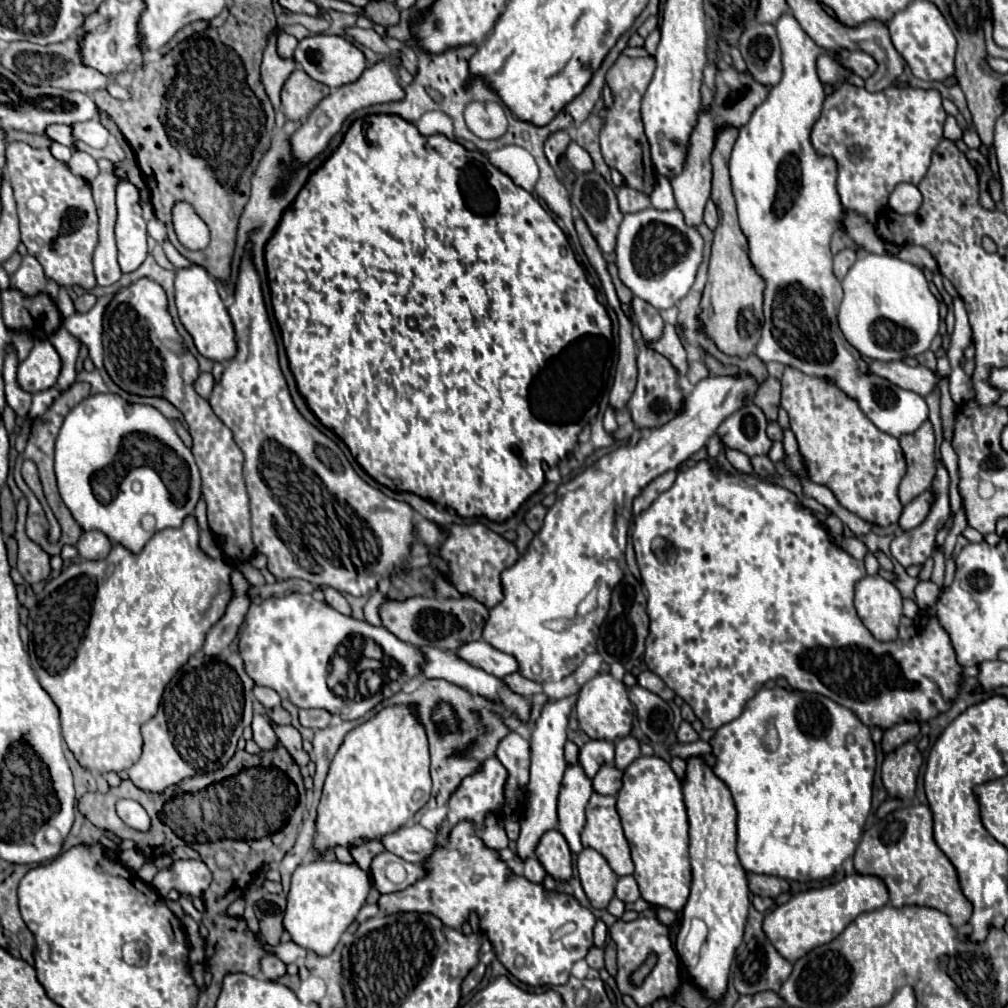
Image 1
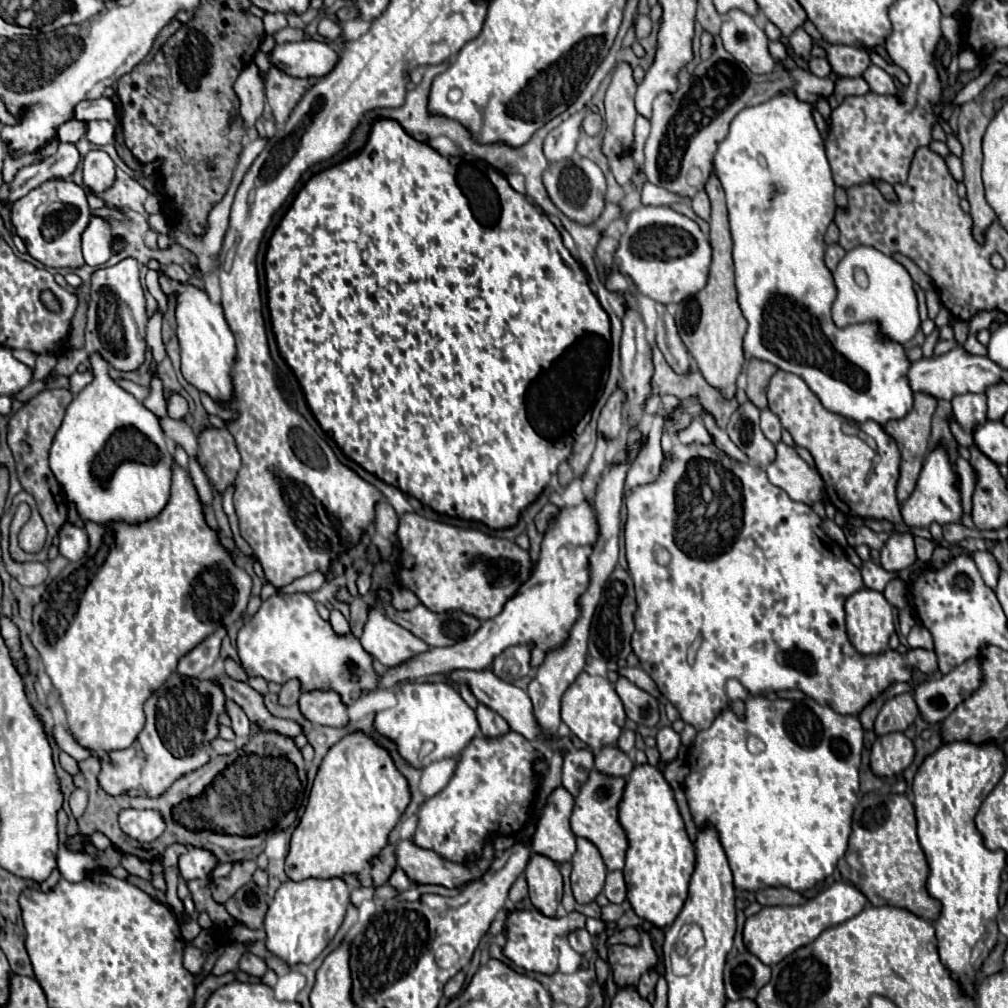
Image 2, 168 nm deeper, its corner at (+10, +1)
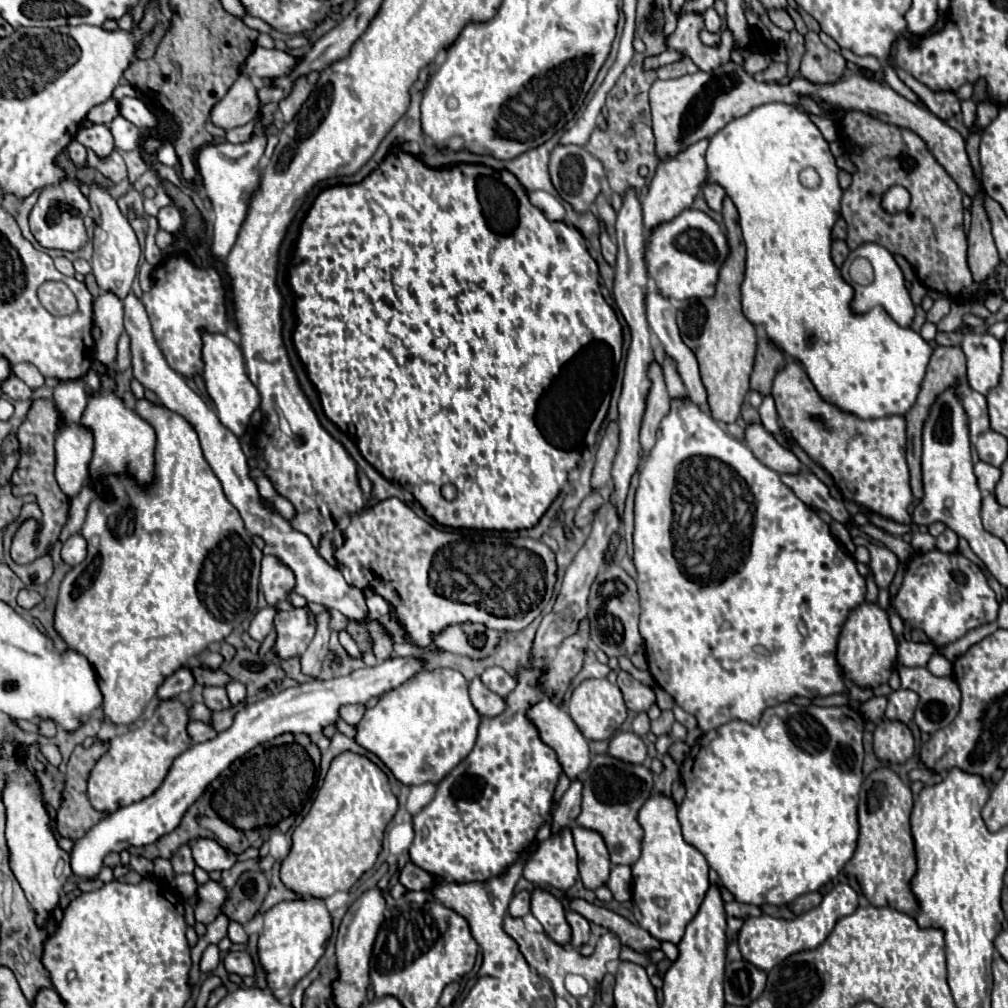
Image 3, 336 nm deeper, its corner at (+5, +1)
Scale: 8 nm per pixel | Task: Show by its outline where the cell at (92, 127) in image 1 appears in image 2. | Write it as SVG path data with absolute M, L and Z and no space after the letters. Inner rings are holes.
M91 121L87 139L93 145L97 145L97 147L115 143L117 141L117 123L111 123L111 121Z

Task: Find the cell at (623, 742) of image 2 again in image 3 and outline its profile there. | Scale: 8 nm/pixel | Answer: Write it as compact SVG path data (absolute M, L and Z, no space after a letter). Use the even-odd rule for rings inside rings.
M638 713L636 719L632 721L632 731L638 735L638 737L646 737L646 733L650 731L650 719L646 713Z

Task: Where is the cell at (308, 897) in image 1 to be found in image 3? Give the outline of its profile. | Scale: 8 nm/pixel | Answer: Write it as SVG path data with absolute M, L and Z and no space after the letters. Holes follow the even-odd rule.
M294 899L282 901L264 913L264 935L258 939L260 963L268 973L268 987L278 999L312 971L318 959L324 955L324 945L332 935L332 915L324 899Z

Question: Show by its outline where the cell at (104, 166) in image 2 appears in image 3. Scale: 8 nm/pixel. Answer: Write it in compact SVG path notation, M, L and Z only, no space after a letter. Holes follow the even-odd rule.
M94 125L90 129L80 129L76 139L84 147L90 147L100 159L108 159L108 155L114 151L112 135L110 135L108 127L104 127L104 125Z

